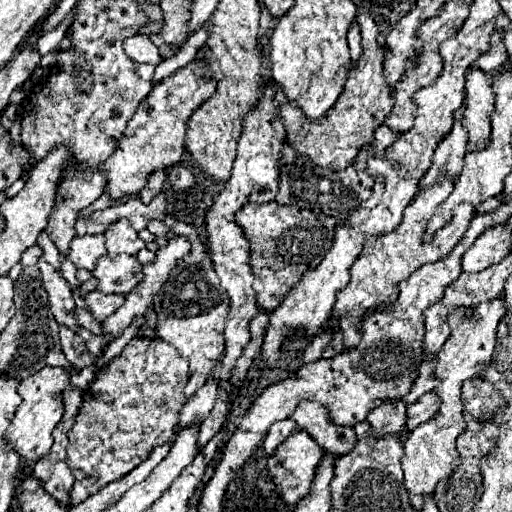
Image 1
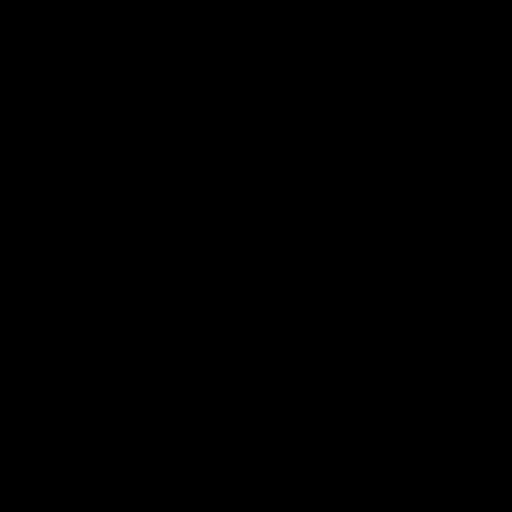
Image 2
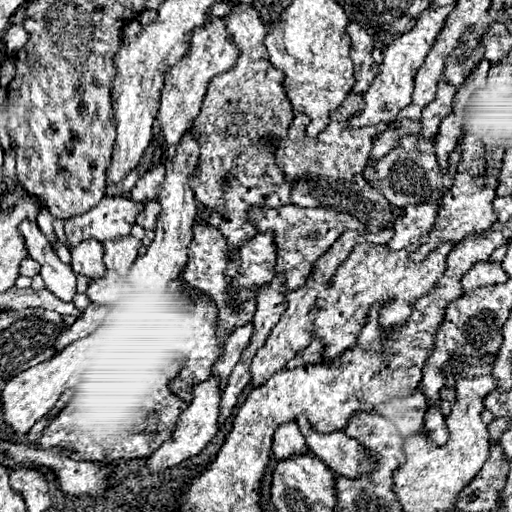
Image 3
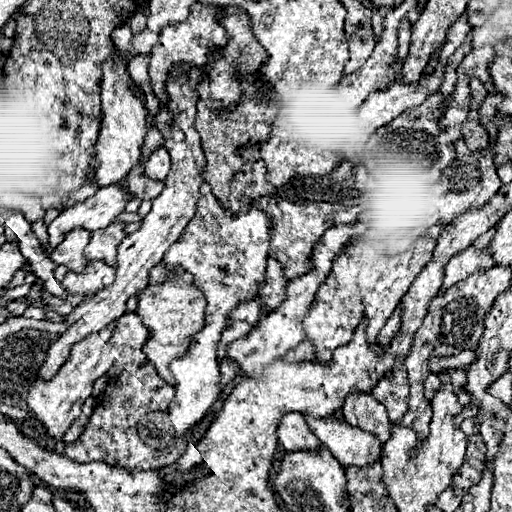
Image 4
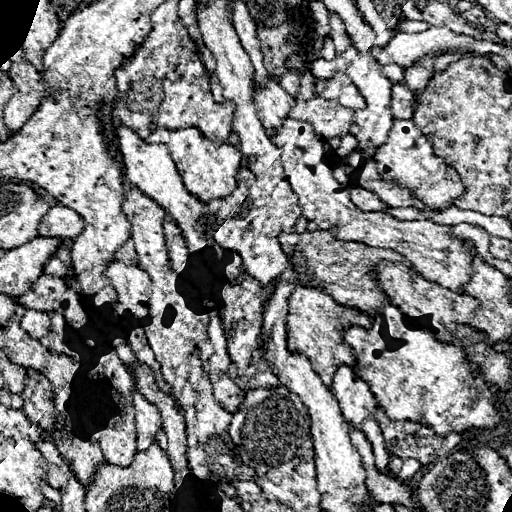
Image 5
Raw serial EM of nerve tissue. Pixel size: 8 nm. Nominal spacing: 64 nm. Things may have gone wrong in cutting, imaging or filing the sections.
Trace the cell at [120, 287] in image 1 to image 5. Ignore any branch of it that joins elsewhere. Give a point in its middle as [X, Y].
[273, 104]

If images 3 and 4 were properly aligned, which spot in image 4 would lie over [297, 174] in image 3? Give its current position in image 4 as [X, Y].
[278, 163]

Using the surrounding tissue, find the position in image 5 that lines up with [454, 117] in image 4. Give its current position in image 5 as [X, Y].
[283, 492]

